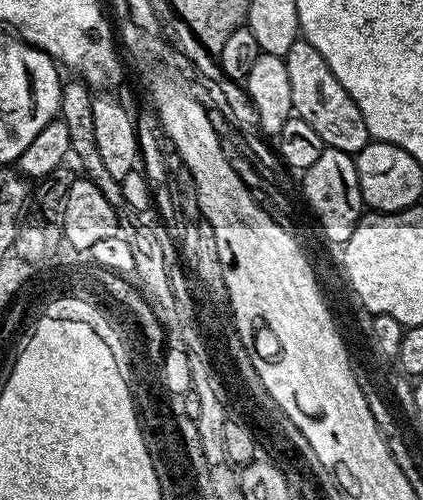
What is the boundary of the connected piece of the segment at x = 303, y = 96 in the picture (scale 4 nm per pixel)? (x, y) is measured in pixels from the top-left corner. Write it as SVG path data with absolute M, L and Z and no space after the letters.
M298 40L289 47L287 54L282 57L285 71L289 75L289 95L293 95L291 108L294 116L305 119L317 135L321 135L324 146L336 149L342 153L356 154L372 140L369 127L365 127L365 118L353 99L349 99L349 91L337 83L337 75L329 71L329 63L321 59L321 51L313 47L313 43Z

